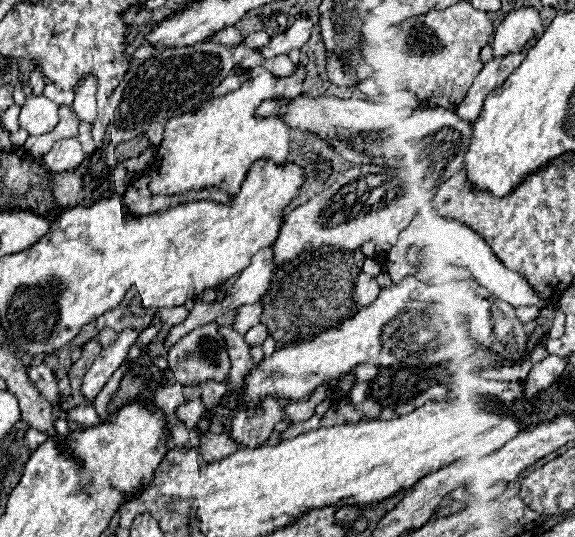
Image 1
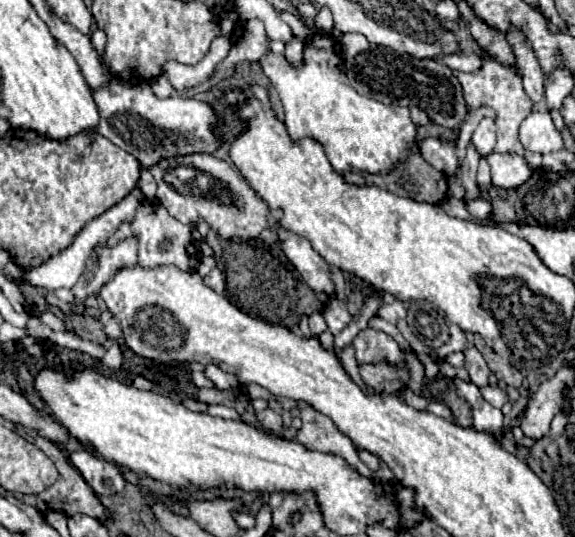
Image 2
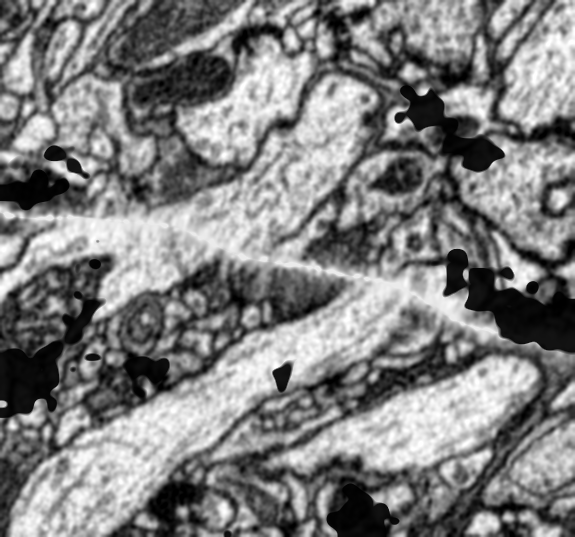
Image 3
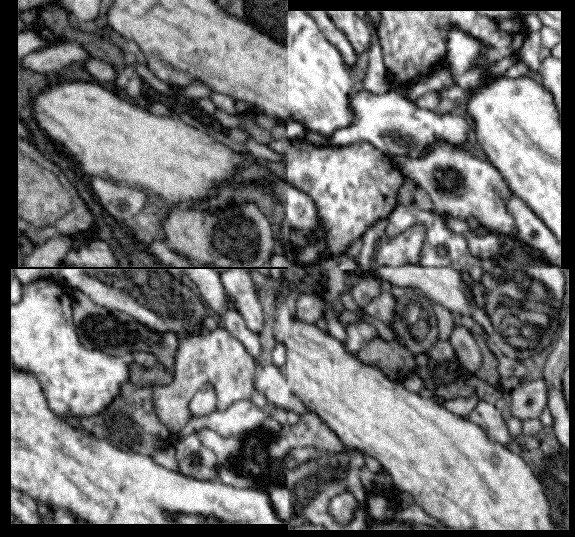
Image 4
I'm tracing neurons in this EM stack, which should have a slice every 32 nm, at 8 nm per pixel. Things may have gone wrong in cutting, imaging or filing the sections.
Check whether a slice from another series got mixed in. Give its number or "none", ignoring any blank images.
none

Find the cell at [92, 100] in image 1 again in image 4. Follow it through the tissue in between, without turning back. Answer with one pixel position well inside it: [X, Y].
[204, 402]

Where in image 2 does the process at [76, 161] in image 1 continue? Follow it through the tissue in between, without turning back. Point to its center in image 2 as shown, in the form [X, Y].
[509, 170]

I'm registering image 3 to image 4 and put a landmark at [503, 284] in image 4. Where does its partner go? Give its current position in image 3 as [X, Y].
[56, 289]

